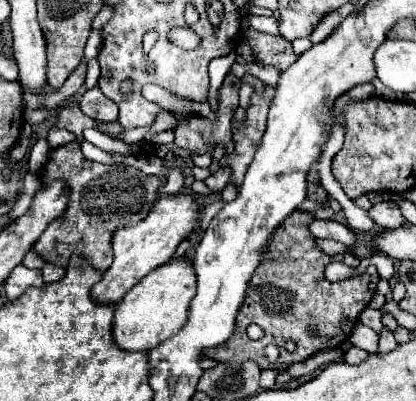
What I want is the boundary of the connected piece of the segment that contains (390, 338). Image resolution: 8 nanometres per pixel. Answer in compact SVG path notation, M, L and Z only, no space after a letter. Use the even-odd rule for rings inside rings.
M384 326L382 332L380 332L380 346L378 346L378 352L388 352L388 350L394 350L394 348L396 348L394 332Z

